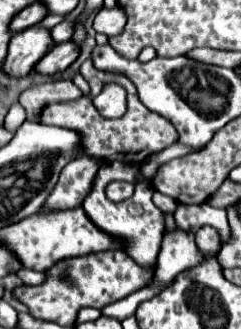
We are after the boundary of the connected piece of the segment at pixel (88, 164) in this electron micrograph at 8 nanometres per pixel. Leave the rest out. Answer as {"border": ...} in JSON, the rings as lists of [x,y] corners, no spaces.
{"border":[[[91,156],[75,158],[63,172],[45,200],[43,208],[49,210],[71,210],[81,206],[81,202],[87,198],[87,192],[93,190],[93,180],[101,168],[101,160],[95,160]]]}

